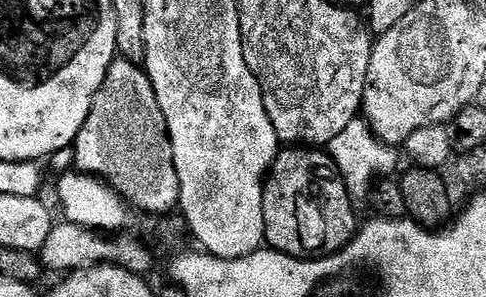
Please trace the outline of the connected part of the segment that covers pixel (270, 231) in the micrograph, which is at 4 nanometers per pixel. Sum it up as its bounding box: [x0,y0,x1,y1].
[263,145,359,259]

